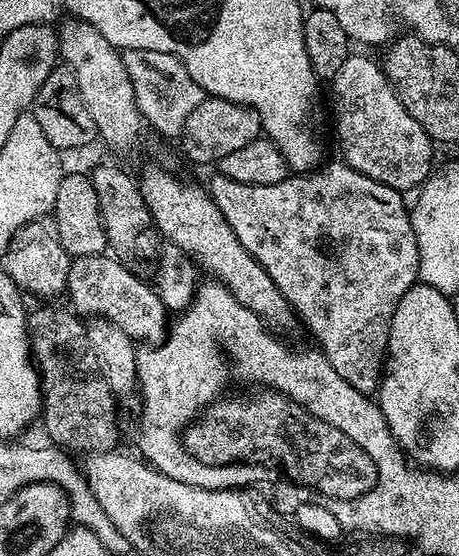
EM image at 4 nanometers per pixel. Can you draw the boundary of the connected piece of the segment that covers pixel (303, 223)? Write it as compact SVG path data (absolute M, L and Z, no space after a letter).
M326 162L315 168L313 172L287 175L286 179L276 182L272 186L248 186L248 182L232 182L232 178L214 174L210 184L208 183L208 191L210 197L216 202L216 206L224 214L228 226L232 226L232 234L236 234L236 238L240 238L240 246L244 246L244 250L248 250L248 254L252 254L252 258L256 258L256 262L260 262L260 266L268 274L268 278L272 278L272 282L276 282L280 294L284 294L284 298L294 309L297 319L301 323L302 320L306 323L307 330L314 335L314 340L318 343L315 345L326 355L328 362L332 362L332 370L336 370L336 374L340 374L340 378L344 378L344 382L348 382L348 386L367 394L374 394L377 393L378 385L381 384L384 375L384 361L388 355L392 314L396 314L396 306L400 302L400 298L404 298L404 294L408 294L408 290L413 284L419 283L420 254L416 246L416 234L412 230L409 211L404 208L401 191L392 186L384 186L380 182L360 174L345 162L337 163Z

